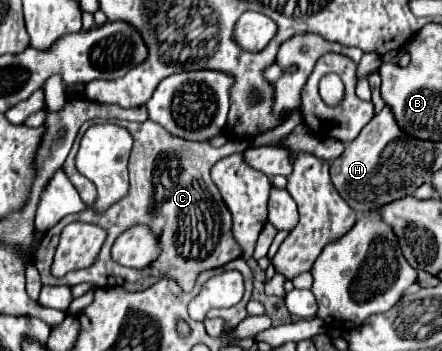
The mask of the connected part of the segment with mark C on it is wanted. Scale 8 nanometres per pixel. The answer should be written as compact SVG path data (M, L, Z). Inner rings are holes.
M150 119L144 123L120 121L118 125L128 129L134 137L134 147L132 147L130 163L128 163L128 167L132 167L130 191L128 191L126 199L122 199L122 201L110 205L106 211L98 213L94 209L94 203L98 197L96 185L90 179L86 179L82 173L78 173L76 165L74 165L74 159L78 153L78 141L80 141L80 139L76 139L76 145L72 147L68 159L64 161L64 167L66 167L66 173L70 175L70 181L78 189L86 209L80 213L74 213L74 215L66 215L56 227L52 227L42 237L42 243L34 255L34 265L42 275L42 285L72 287L72 285L88 281L94 287L108 289L108 287L122 287L126 283L134 283L134 281L148 279L148 277L170 277L170 279L176 279L184 291L192 291L200 271L222 267L228 261L242 255L240 245L234 243L234 237L232 237L232 213L226 207L218 187L214 185L214 181L210 177L210 169L218 159L222 159L230 153L236 153L236 151L244 151L246 147L250 147L250 143L246 139L242 139L242 141L236 139L236 141L228 141L220 149L214 149L210 143L196 143L196 141L186 141L186 139L174 137L158 123L152 123ZM73 221L96 223L96 225L104 227L108 231L106 249L102 249L98 263L94 263L94 267L90 267L90 271L72 271L60 279L60 277L50 275L50 265L54 261L54 251L56 251L56 237L60 235L60 231L64 227ZM134 225L148 225L150 231L154 233L154 237L160 241L158 259L142 269L124 267L124 265L116 263L110 255L110 249L112 249L114 241L120 237L120 233L124 233L126 229L130 229Z

